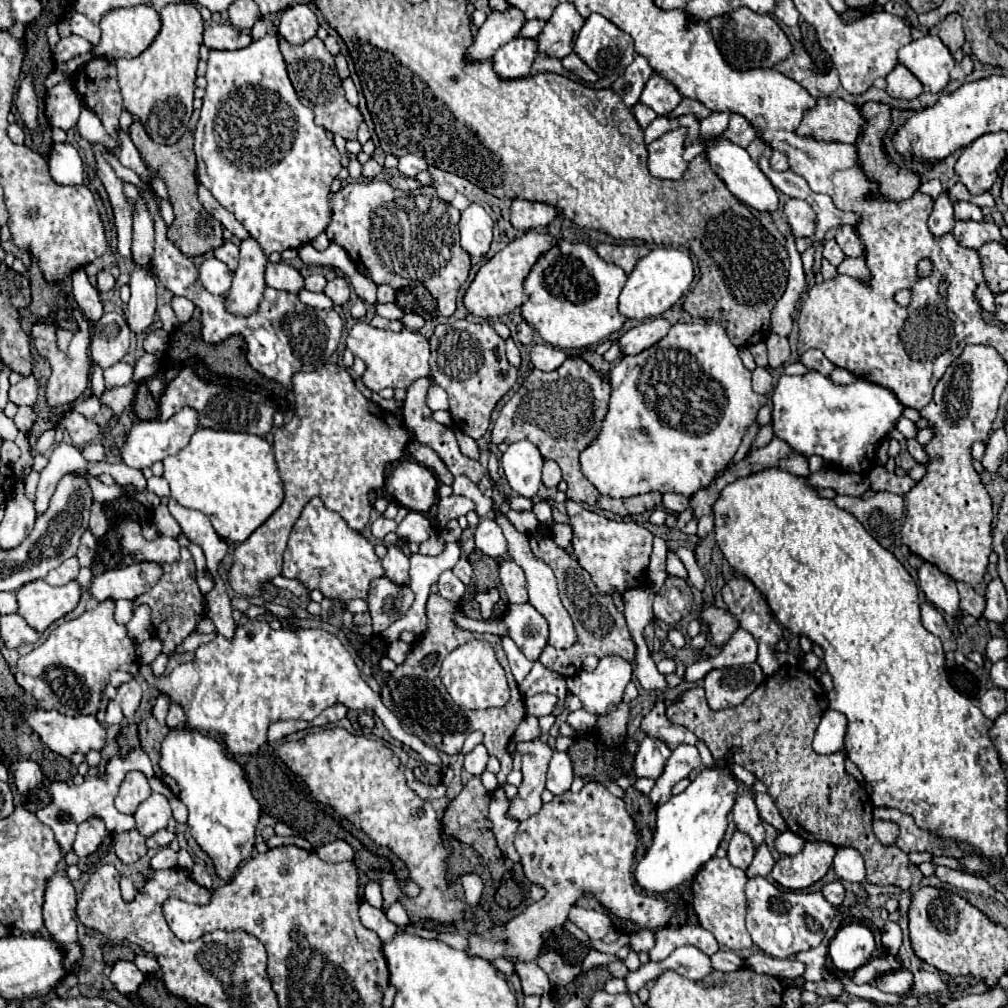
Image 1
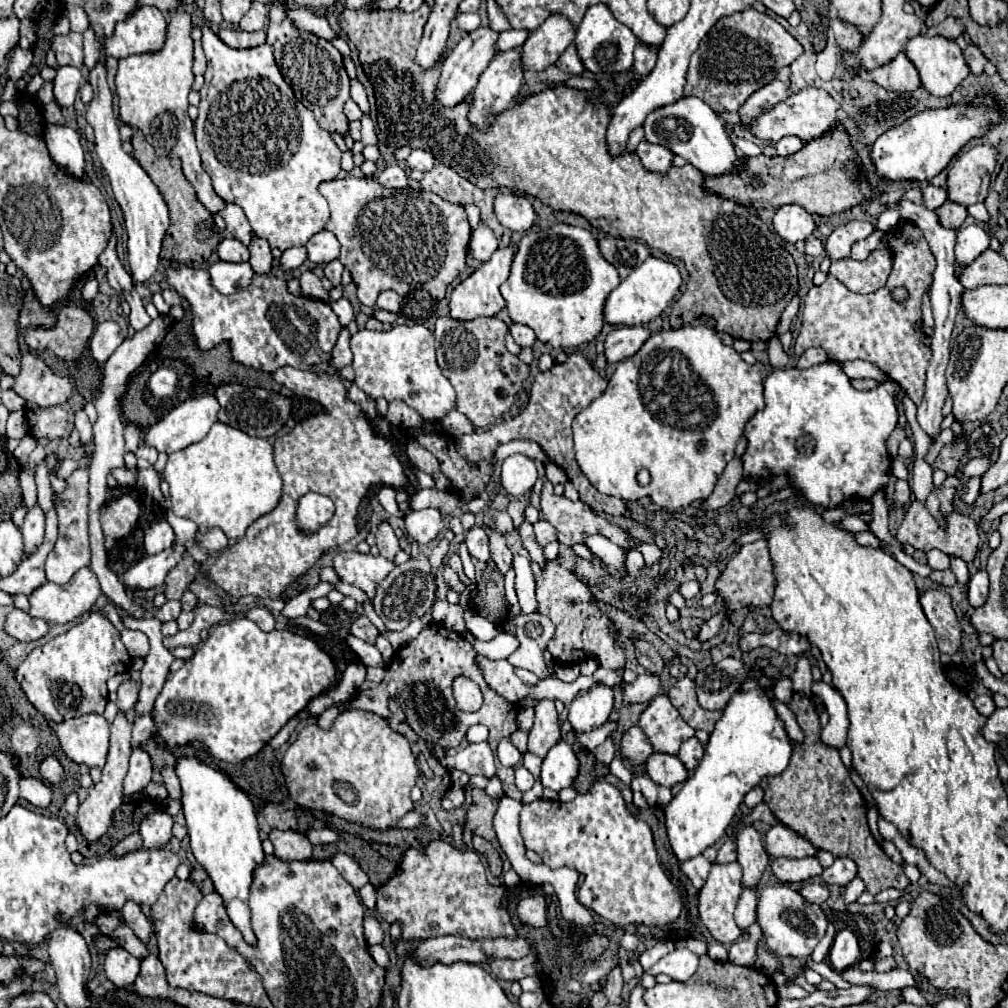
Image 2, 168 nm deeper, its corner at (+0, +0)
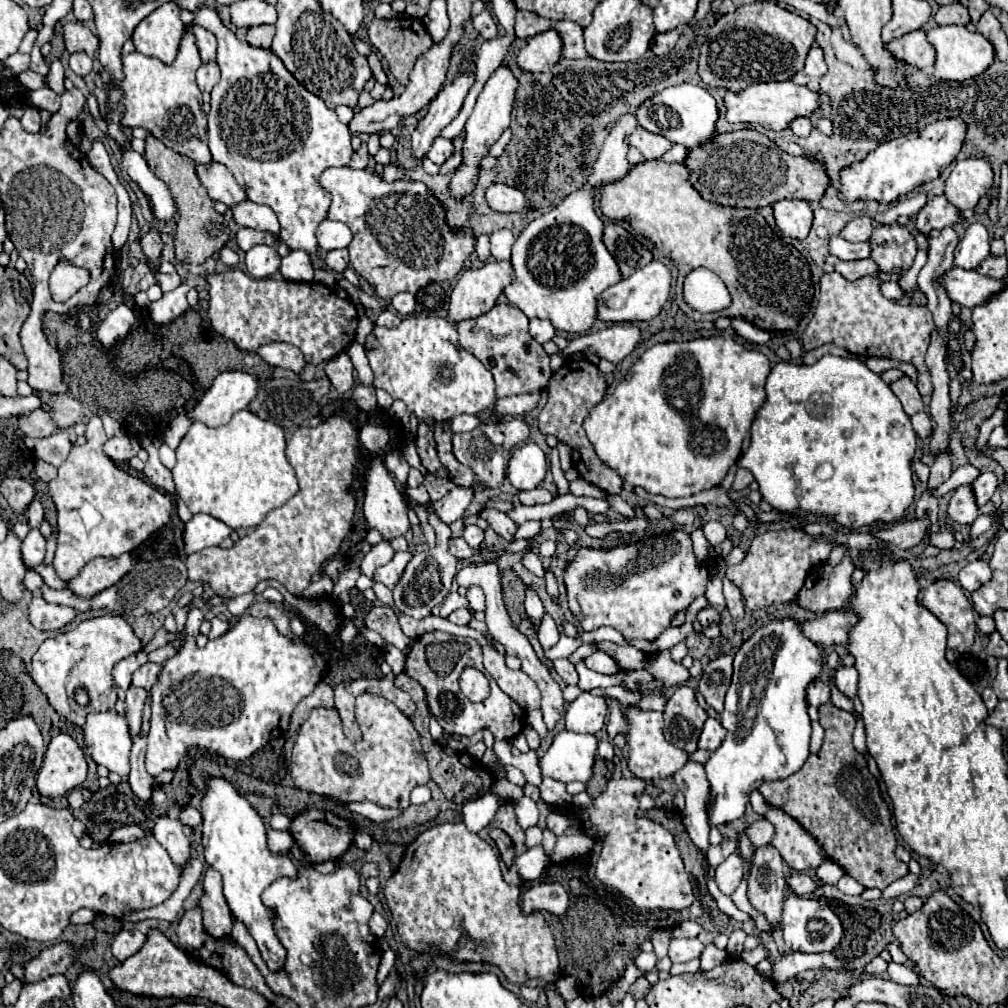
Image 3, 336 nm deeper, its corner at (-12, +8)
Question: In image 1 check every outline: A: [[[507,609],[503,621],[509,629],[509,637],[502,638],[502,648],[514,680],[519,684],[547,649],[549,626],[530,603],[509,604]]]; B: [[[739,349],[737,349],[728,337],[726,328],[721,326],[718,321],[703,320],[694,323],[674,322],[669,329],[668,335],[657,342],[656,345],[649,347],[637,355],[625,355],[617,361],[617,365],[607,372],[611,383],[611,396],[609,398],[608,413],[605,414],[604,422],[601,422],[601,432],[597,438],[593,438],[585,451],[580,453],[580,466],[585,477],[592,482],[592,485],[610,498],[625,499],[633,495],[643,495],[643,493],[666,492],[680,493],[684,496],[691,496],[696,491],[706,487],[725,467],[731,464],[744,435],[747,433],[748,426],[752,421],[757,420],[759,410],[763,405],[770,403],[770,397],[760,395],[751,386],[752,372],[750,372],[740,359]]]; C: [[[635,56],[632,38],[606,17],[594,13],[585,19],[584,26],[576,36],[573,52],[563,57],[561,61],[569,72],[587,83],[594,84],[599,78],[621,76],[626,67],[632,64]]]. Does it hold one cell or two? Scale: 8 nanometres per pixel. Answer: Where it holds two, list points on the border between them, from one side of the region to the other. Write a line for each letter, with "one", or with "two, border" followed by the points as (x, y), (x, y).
A: two, border (509, 635), (517, 648), (534, 662)
B: one
C: two, border (572, 52), (586, 65), (598, 78)

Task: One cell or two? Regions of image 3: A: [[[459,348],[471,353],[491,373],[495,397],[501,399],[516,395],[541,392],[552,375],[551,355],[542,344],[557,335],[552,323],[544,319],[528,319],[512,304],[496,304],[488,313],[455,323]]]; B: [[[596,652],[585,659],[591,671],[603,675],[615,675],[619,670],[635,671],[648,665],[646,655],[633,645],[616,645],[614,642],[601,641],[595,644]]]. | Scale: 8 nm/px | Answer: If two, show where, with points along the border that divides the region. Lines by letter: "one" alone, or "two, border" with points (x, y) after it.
A: two, border (529, 319), (529, 334), (541, 344)
B: two, border (596, 650), (603, 650), (608, 653), (616, 661), (619, 669)

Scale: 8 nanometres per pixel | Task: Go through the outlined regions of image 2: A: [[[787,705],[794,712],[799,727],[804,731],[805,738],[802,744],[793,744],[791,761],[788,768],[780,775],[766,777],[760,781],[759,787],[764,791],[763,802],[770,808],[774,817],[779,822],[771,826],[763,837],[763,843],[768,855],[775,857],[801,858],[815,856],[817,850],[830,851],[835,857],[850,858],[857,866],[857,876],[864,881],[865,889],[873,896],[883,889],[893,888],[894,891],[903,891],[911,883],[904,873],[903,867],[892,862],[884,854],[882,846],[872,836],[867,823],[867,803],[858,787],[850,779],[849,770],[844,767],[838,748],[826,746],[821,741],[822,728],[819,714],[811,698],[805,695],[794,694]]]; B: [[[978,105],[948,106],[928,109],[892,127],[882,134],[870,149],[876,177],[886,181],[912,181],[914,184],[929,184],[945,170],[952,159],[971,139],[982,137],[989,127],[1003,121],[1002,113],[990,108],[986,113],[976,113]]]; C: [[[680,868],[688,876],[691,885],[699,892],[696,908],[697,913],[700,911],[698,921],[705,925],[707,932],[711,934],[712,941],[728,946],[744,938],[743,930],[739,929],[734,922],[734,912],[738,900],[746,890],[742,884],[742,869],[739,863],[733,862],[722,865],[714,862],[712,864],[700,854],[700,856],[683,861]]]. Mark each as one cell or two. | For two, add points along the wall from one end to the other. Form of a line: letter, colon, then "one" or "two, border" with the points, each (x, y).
A: two, border (779, 823), (782, 822), (798, 832), (816, 850)
B: one
C: two, border (712, 864), (707, 879), (700, 891)

